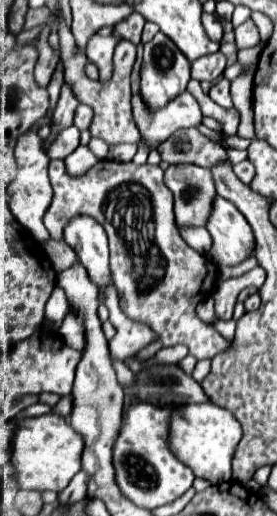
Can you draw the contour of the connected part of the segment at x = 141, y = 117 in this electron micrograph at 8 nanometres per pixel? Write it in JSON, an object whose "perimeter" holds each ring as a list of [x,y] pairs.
{"perimeter":[[[184,91],[176,99],[172,99],[166,107],[154,111],[140,93],[132,95],[134,119],[140,129],[140,137],[148,149],[156,149],[162,141],[166,141],[174,131],[182,127],[196,127],[202,121],[202,111],[196,99]]]}

